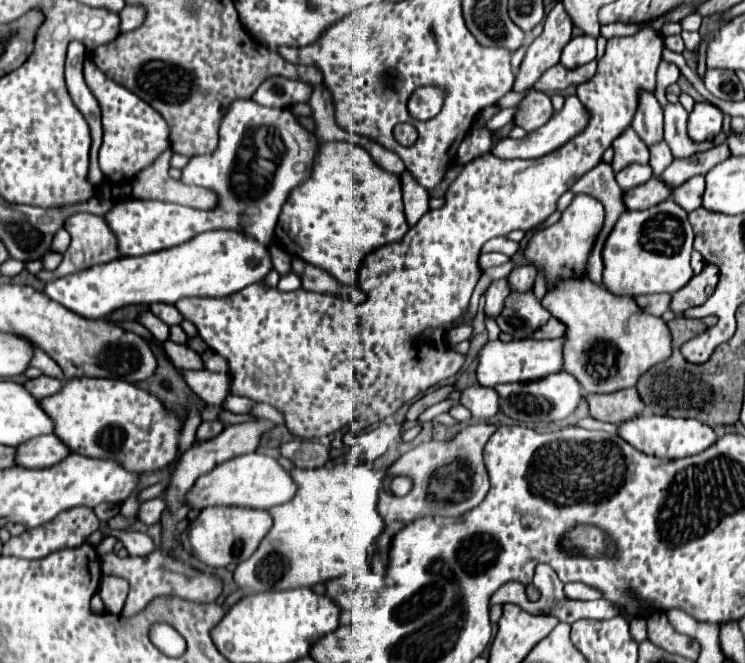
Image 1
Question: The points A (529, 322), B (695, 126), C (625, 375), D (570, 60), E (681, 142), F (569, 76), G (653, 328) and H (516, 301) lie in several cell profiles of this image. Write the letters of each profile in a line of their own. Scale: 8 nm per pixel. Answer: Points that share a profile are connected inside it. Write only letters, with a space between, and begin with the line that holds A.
A H
B
C G
D
E
F

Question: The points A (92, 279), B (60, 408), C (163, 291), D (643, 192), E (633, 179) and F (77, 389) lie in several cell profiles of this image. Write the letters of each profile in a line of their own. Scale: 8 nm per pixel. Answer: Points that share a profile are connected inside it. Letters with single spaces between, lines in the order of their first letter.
A C
B F
D
E

